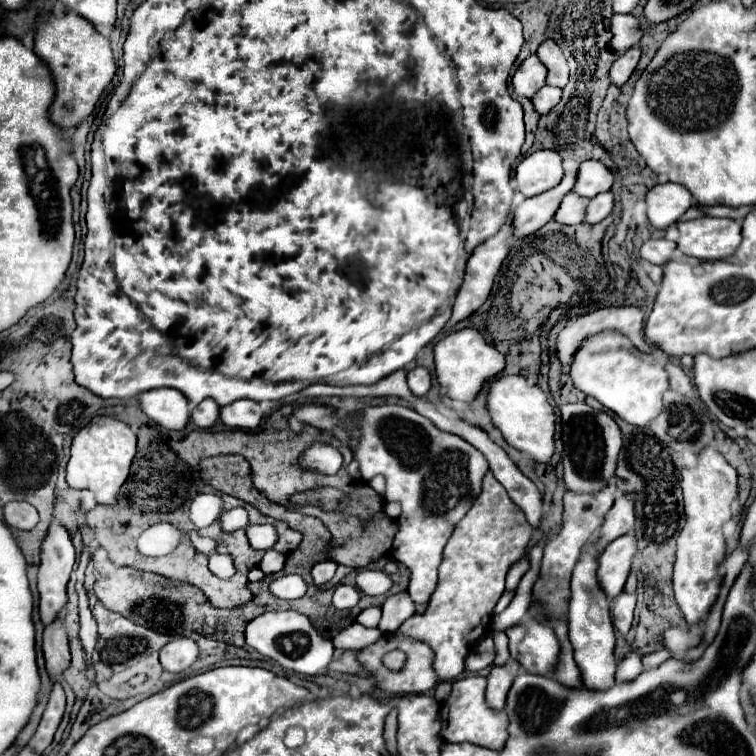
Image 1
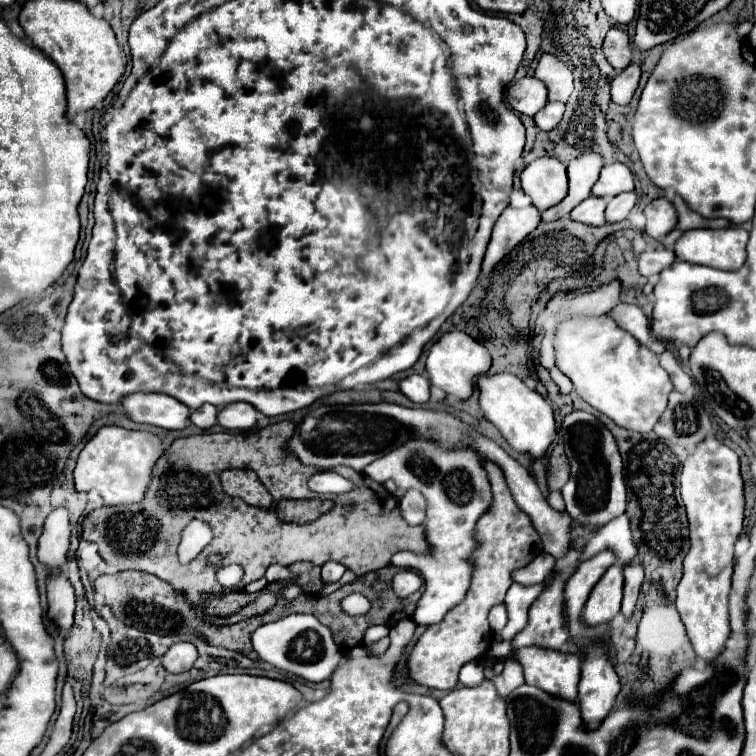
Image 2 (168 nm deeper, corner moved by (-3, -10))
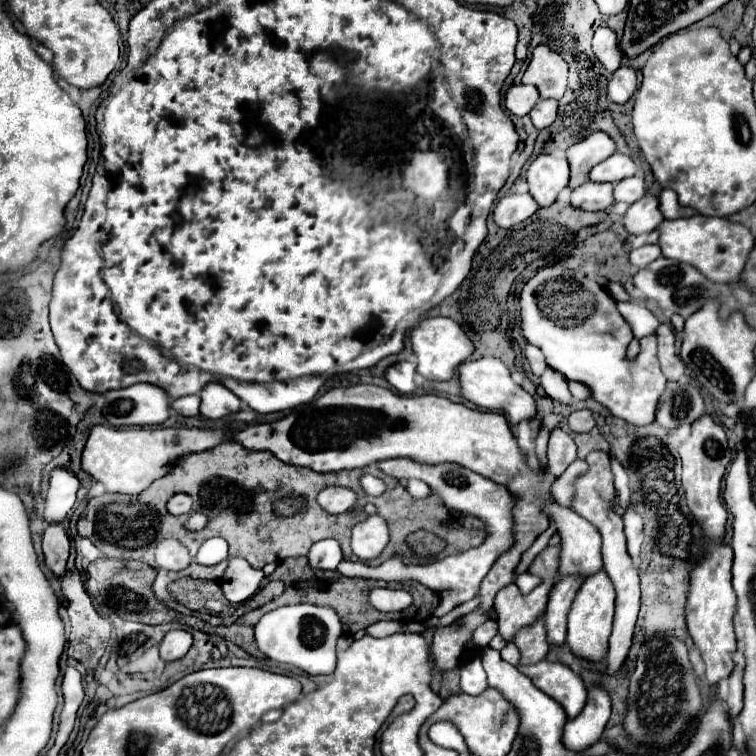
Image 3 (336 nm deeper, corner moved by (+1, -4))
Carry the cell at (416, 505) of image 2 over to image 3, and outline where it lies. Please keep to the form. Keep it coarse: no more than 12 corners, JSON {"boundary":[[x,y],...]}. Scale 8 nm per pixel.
{"boundary":[[410,479],[406,489],[414,499],[430,495],[430,487]]}

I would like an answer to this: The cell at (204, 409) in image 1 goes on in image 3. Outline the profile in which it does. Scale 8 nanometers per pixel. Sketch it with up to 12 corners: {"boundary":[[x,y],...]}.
{"boundary":[[186,395],[172,401],[178,415],[200,415],[200,397]]}

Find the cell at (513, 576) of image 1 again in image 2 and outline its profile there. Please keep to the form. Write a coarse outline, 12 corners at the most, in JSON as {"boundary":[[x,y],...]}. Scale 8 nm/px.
{"boundary":[[540,553],[528,567],[516,571],[522,585],[542,583],[552,575],[556,559]]}

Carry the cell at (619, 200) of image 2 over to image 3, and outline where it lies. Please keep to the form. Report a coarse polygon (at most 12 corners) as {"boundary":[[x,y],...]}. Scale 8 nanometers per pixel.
{"boundary":[[644,179],[616,183],[614,201],[632,205],[644,195]]}

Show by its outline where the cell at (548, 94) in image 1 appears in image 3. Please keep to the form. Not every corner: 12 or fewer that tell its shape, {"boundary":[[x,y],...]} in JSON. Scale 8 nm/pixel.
{"boundary":[[542,99],[530,111],[536,129],[552,125],[558,101]]}

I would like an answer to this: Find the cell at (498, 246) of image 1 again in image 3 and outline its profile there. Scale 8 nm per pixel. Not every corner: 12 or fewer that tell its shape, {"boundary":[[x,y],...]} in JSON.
{"boundary":[[528,193],[508,195],[494,207],[498,227],[526,221],[538,205]]}

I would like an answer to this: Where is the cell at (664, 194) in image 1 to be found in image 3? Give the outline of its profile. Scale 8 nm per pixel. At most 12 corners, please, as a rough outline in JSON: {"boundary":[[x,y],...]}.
{"boundary":[[644,195],[628,209],[626,229],[652,233],[664,221],[660,201]]}

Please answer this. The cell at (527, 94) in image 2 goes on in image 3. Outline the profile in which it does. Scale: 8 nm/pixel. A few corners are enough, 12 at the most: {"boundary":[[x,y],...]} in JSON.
{"boundary":[[512,85],[504,105],[524,117],[540,101],[534,85]]}

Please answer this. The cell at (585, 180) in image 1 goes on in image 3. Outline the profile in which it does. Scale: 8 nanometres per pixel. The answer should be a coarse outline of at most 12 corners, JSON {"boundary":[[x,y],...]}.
{"boundary":[[614,153],[590,171],[596,183],[616,183],[636,175],[636,163]]}

